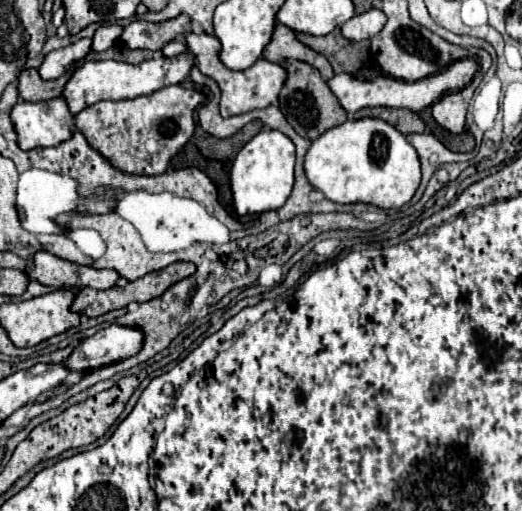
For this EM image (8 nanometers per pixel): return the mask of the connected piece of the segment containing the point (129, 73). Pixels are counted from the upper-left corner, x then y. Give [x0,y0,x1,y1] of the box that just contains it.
[63,51,195,115]

